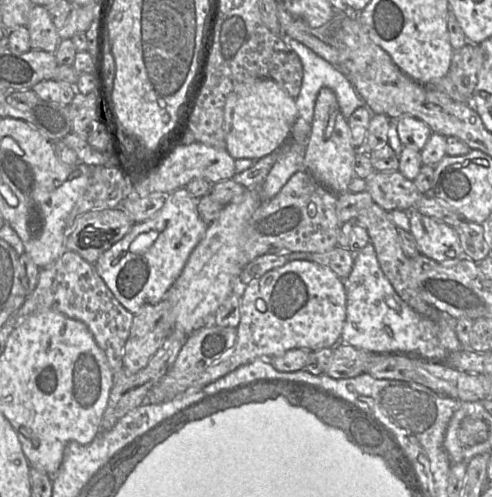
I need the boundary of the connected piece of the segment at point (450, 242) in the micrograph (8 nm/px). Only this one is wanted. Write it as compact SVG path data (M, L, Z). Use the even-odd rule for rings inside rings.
M410 210L410 233L415 238L422 255L437 262L464 259L463 249L455 229L443 222Z

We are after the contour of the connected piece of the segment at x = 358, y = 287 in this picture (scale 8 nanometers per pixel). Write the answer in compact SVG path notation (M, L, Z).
M371 242L354 254L353 269L346 279L343 279L347 303L346 320L340 343L355 348L382 354L404 354L417 356L427 361L443 363L452 352L463 349L455 331L456 320L448 313L437 313L435 317L423 316L414 311L397 294L389 279L383 273Z

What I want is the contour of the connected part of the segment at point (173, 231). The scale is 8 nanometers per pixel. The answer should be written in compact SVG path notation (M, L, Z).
M179 188L166 195L163 207L151 218L135 223L130 231L106 250L93 264L116 299L133 315L144 305L157 304L181 274L191 252L204 237L208 225L197 210L197 200L186 188Z

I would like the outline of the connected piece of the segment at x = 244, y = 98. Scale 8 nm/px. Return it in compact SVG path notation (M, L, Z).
M270 78L244 80L234 87L225 102L223 129L226 150L234 160L259 160L288 141L297 117L295 99L277 82Z

